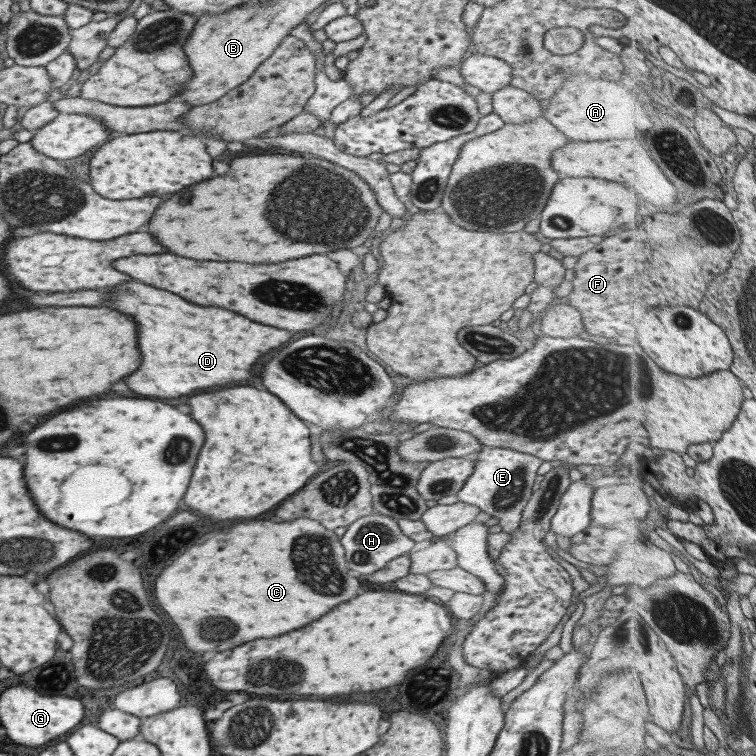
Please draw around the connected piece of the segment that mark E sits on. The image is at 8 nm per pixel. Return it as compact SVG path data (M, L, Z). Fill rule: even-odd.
M493 447L482 449L474 454L474 458L474 472L458 491L459 501L478 507L489 517L495 516L502 532L512 534L519 527L524 507L533 493L532 485L538 476L536 471L543 460L524 452Z

